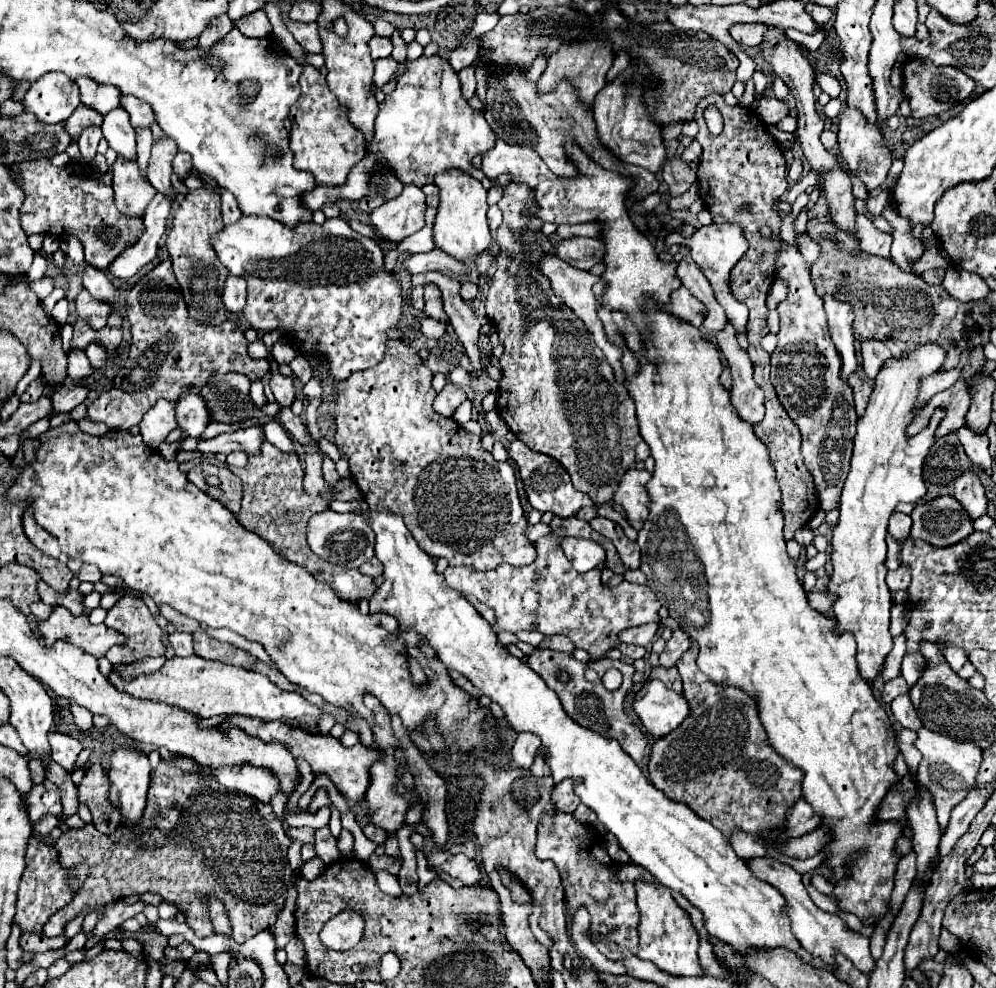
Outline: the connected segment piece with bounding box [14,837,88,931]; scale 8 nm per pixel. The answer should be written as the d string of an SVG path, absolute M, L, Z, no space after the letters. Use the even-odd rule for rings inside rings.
M32 837L28 843L28 851L26 851L26 871L24 871L22 881L20 881L14 923L22 931L42 931L42 925L56 911L64 909L74 899L74 895L78 893L78 889L86 881L86 875L88 875L86 865L62 869L58 863L58 851L52 845Z

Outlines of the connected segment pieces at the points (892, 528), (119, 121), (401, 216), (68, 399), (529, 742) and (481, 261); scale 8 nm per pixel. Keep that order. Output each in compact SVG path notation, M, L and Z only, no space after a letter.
M894 513L888 521L888 531L896 541L902 541L910 535L910 527L912 527L912 519L910 515L904 513Z
M114 109L108 115L104 115L102 131L104 139L116 153L120 153L126 159L132 159L136 155L136 133L134 127L130 125L126 111Z
M404 185L400 197L380 205L370 213L368 223L380 233L382 239L400 243L404 237L424 227L426 195L416 185Z
M68 383L58 385L58 387L54 389L54 393L50 395L52 409L50 409L48 419L54 417L54 415L58 415L58 413L68 413L68 411L72 411L76 405L80 405L80 403L86 399L86 395L88 395L86 387L68 385Z
M522 733L522 735L518 735L518 739L516 739L514 747L512 747L512 759L514 759L522 769L530 769L534 757L536 757L538 747L540 747L538 735Z
M484 251L482 255L478 255L478 259L476 259L478 273L480 273L480 275L486 275L488 267L492 265L492 261L496 261L496 257L498 257L498 251Z

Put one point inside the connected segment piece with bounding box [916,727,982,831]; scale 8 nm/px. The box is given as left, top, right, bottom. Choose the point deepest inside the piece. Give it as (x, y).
(948, 767)

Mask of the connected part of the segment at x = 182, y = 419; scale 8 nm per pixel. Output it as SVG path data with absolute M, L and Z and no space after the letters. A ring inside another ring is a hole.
M186 395L176 403L178 427L190 437L198 437L208 427L210 411L206 411L206 401L200 395Z

